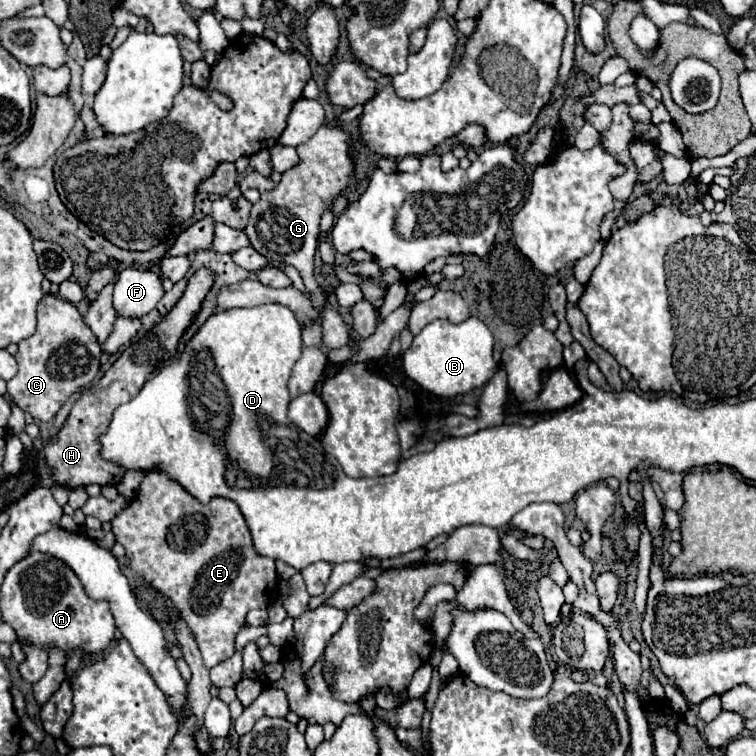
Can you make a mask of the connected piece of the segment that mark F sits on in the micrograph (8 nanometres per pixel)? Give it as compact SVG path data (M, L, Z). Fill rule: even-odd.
M125 268L115 282L113 304L119 316L145 316L163 298L161 276L151 270Z

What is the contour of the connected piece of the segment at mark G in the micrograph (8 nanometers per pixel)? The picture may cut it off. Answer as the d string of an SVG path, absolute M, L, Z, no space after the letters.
M321 126L313 138L297 146L301 164L283 172L281 182L275 190L263 192L261 200L253 204L251 218L245 228L251 246L265 256L269 262L285 262L299 270L309 298L313 304L321 304L321 326L323 326L323 346L325 348L343 348L349 342L347 324L341 320L337 310L329 300L321 300L321 288L315 282L313 274L313 256L319 240L319 220L325 208L331 206L333 198L341 194L353 178L353 162L349 158L349 136L339 126L329 128Z

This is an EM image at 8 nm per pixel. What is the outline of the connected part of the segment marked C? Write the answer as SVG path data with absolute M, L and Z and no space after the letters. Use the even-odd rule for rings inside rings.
M45 294L39 300L37 306L37 330L33 336L19 342L19 350L15 354L15 360L19 364L17 374L7 382L7 394L13 398L13 402L29 412L39 422L49 422L59 412L59 408L67 402L67 398L77 392L79 388L87 386L99 372L99 358L101 358L101 344L97 342L97 336L93 336L91 328L83 322L83 316L77 312L75 304L63 300L55 294Z

